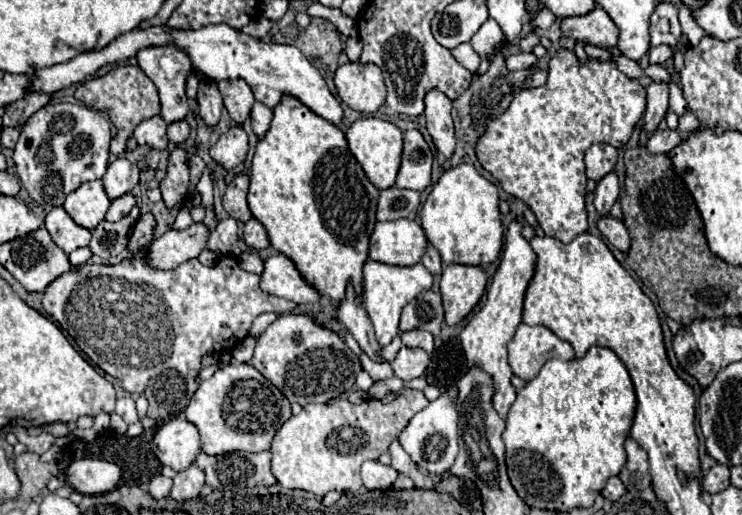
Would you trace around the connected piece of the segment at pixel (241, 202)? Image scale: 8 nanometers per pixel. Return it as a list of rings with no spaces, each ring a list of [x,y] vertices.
[[[236,175],[224,193],[224,209],[230,217],[244,223],[252,219],[246,195],[248,195],[248,175]]]

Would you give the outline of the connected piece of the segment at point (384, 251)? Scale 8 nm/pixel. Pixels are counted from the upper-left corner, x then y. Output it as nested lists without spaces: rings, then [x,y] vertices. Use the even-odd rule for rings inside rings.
[[[396,219],[376,223],[370,235],[368,257],[388,265],[410,267],[420,263],[428,239],[418,221]]]

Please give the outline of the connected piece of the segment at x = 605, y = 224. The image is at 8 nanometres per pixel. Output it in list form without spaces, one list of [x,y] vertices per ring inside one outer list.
[[[604,215],[598,219],[598,229],[616,249],[620,249],[620,251],[630,249],[630,237],[628,237],[628,229],[626,229],[624,221],[614,219],[612,215]]]

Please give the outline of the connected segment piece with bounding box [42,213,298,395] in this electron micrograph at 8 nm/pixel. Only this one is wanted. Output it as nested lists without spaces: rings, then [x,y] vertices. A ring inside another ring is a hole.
[[[142,213],[132,230],[127,249],[136,252],[132,259],[122,259],[116,265],[94,265],[84,263],[56,277],[44,291],[42,307],[44,311],[60,323],[60,327],[76,341],[76,345],[96,363],[104,373],[118,379],[124,391],[140,395],[152,377],[164,369],[176,369],[182,377],[196,377],[200,371],[200,361],[206,353],[222,353],[238,347],[252,321],[266,311],[286,313],[294,311],[298,305],[260,289],[260,275],[242,271],[236,257],[220,257],[214,267],[202,265],[198,259],[186,261],[170,271],[154,269],[144,257],[153,239],[156,219],[152,213]]]

